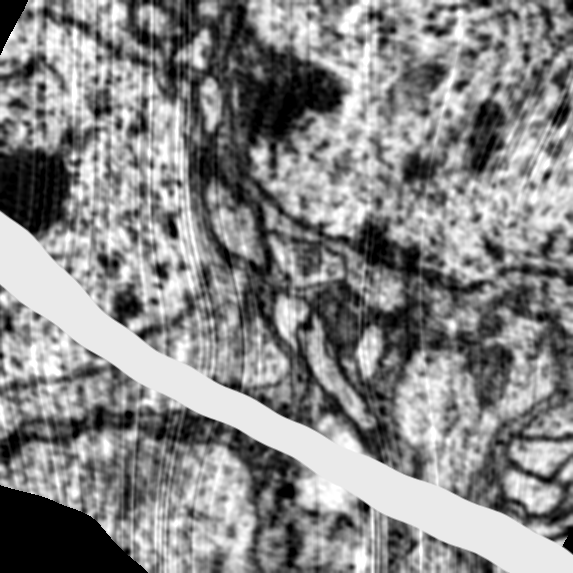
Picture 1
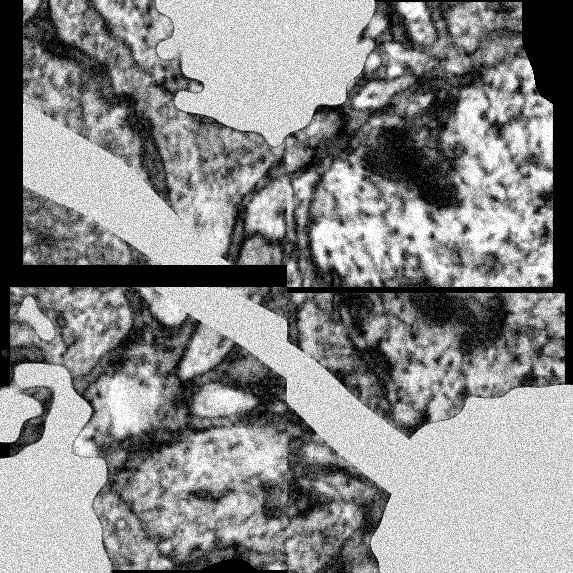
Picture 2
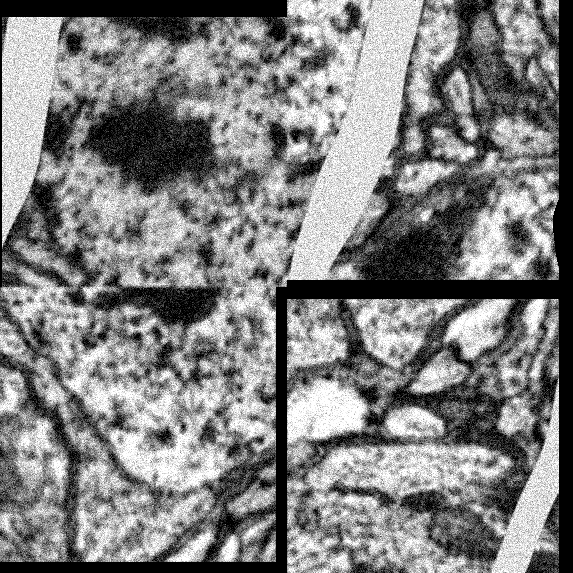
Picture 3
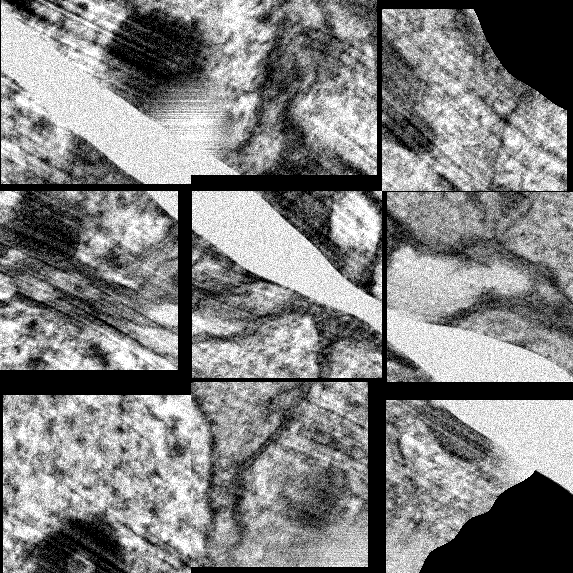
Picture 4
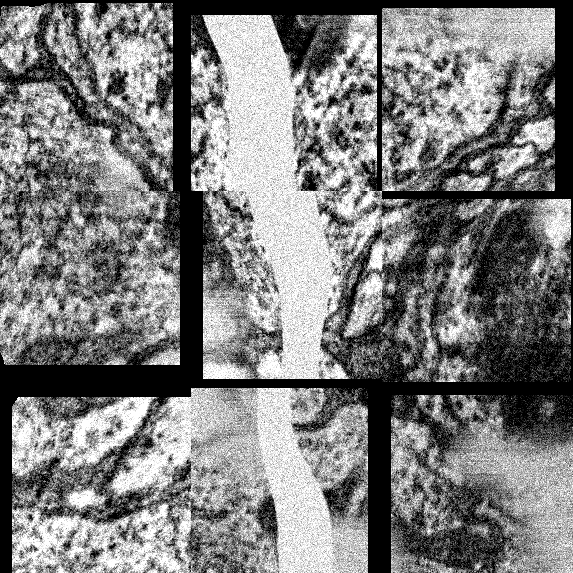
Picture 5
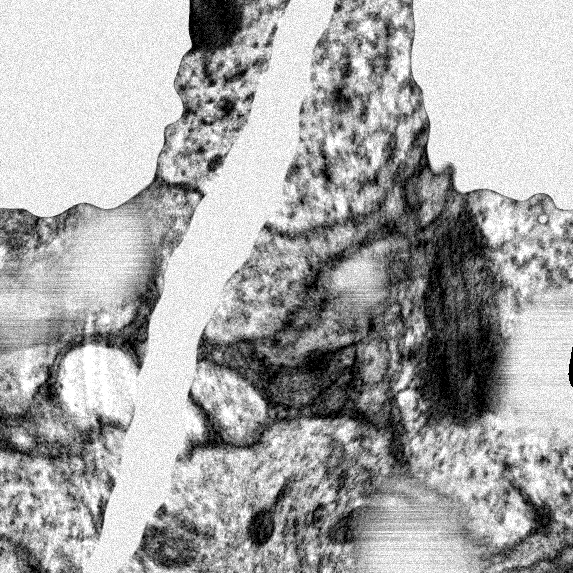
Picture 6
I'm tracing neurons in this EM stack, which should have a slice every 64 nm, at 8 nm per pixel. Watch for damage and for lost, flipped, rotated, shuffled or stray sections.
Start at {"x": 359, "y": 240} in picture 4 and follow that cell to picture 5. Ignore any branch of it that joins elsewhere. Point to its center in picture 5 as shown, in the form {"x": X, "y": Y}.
{"x": 299, "y": 393}

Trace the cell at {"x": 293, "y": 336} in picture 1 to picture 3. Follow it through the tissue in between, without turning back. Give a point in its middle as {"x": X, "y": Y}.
{"x": 478, "y": 331}

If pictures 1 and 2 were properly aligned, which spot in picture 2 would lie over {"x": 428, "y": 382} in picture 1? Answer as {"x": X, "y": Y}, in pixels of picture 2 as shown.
{"x": 244, "y": 458}

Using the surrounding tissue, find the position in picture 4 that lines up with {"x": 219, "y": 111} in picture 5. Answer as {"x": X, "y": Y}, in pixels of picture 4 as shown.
{"x": 151, "y": 530}

